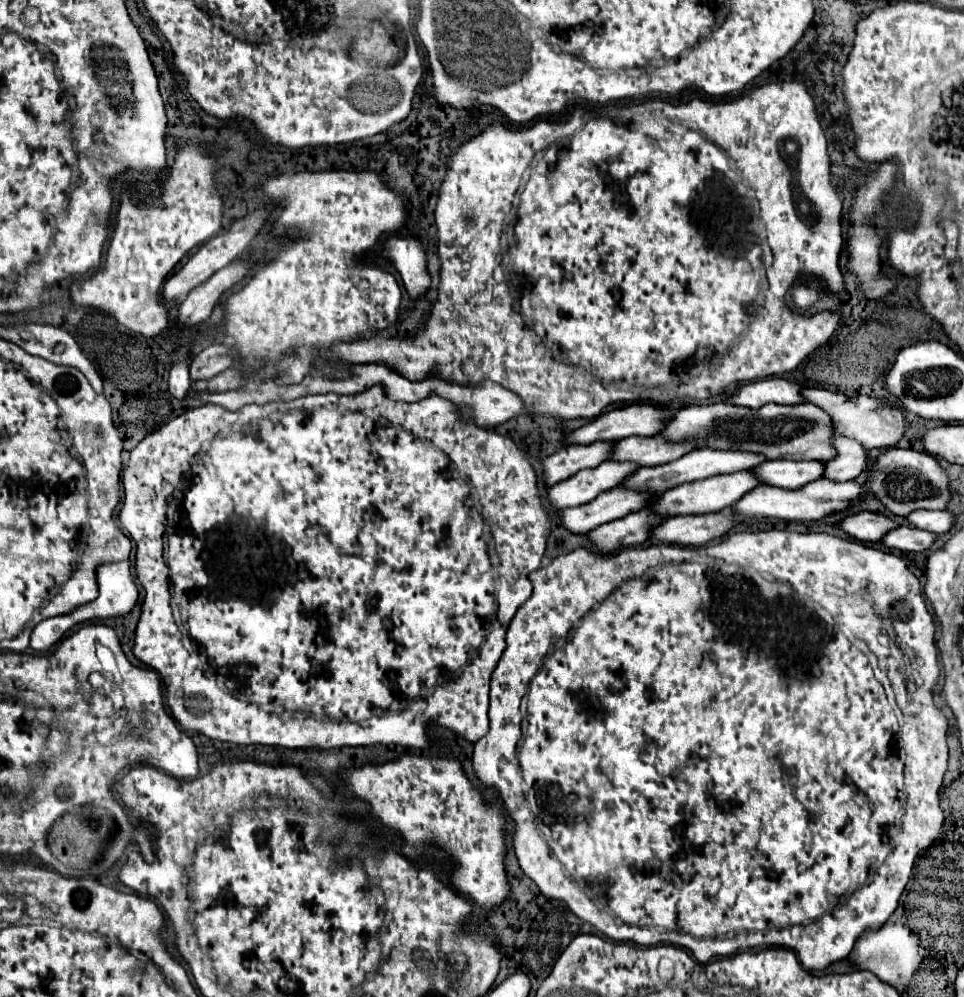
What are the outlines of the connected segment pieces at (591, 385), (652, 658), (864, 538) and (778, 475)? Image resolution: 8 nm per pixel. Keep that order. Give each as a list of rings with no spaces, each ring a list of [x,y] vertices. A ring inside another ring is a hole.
[[[790,80],[790,82],[770,82],[770,84],[764,84],[756,90],[752,90],[752,94],[740,98],[740,100],[734,100],[734,102],[708,102],[708,100],[702,100],[702,98],[692,98],[690,102],[684,102],[684,104],[678,104],[678,106],[672,106],[668,102],[662,102],[662,100],[646,100],[637,104],[623,104],[620,107],[622,116],[619,116],[618,122],[610,120],[610,118],[600,118],[600,116],[588,116],[586,122],[574,130],[572,136],[564,136],[564,128],[568,130],[568,122],[550,122],[550,120],[542,120],[542,122],[536,122],[532,128],[528,130],[520,130],[520,132],[514,132],[514,130],[508,130],[504,124],[500,122],[492,122],[488,124],[480,134],[476,134],[474,138],[470,138],[468,142],[464,142],[462,146],[458,146],[450,158],[448,158],[448,166],[446,166],[446,176],[440,184],[440,194],[438,194],[438,202],[436,202],[436,212],[434,212],[434,218],[436,218],[436,226],[438,226],[438,256],[440,256],[440,284],[438,284],[438,298],[432,306],[432,312],[424,324],[424,328],[420,328],[416,334],[412,336],[406,336],[406,338],[384,338],[384,336],[372,336],[372,338],[364,338],[364,340],[356,340],[352,344],[338,344],[336,348],[332,348],[332,352],[336,354],[336,358],[340,358],[342,362],[352,362],[352,364],[384,364],[388,368],[392,368],[394,372],[398,372],[400,376],[406,376],[408,380],[426,380],[430,376],[436,376],[440,380],[446,380],[450,384],[462,384],[462,386],[476,386],[484,380],[492,380],[504,388],[508,388],[510,392],[516,392],[522,402],[524,402],[524,408],[526,412],[530,412],[532,416],[552,416],[552,418],[564,418],[564,420],[570,420],[570,418],[596,418],[598,414],[604,412],[606,406],[614,404],[614,402],[632,402],[632,400],[652,400],[656,404],[672,404],[674,400],[696,400],[696,402],[712,402],[714,398],[722,396],[726,392],[728,386],[738,386],[740,382],[754,382],[754,380],[764,380],[764,378],[770,378],[770,376],[778,376],[778,374],[786,374],[786,372],[794,372],[814,350],[818,350],[820,346],[824,346],[826,342],[832,340],[832,336],[836,334],[836,330],[840,328],[840,322],[842,322],[842,314],[838,310],[820,310],[816,314],[800,314],[796,310],[792,310],[788,304],[786,304],[786,292],[790,292],[790,288],[794,288],[798,282],[800,282],[800,276],[810,276],[808,280],[814,280],[814,282],[824,282],[826,284],[826,290],[836,294],[836,296],[842,296],[844,294],[844,278],[842,278],[842,270],[840,270],[840,252],[842,252],[842,246],[844,246],[844,240],[842,240],[842,200],[832,184],[832,172],[830,172],[830,156],[828,156],[828,140],[822,132],[822,126],[820,126],[820,116],[816,112],[816,104],[814,104],[814,98],[812,94],[808,92],[806,84],[804,82],[798,82],[798,80]],[[786,140],[794,140],[800,148],[798,152],[798,164],[796,168],[792,170],[792,162],[790,158],[784,158],[782,156],[782,144]],[[530,168],[530,178],[524,186],[524,190],[520,192],[520,204],[516,208],[516,212],[512,210],[512,200],[514,200],[514,194],[520,186],[520,178],[524,174],[524,170]],[[792,172],[794,172],[794,180],[796,180],[796,188],[802,196],[792,196]],[[798,198],[806,198],[810,208],[812,208],[812,216],[802,216],[800,210],[798,210]]]
[[[766,530],[766,532],[736,532],[736,534],[730,534],[730,536],[728,536],[728,538],[724,538],[724,540],[720,540],[720,542],[714,542],[714,544],[708,544],[708,546],[704,546],[704,548],[702,548],[702,550],[700,550],[700,552],[699,552],[699,548],[695,548],[695,547],[692,547],[692,548],[684,548],[684,547],[682,547],[682,546],[680,546],[680,545],[677,545],[677,544],[673,544],[673,545],[672,545],[672,544],[662,544],[662,543],[655,543],[655,544],[648,544],[648,545],[647,545],[647,546],[644,546],[644,548],[624,548],[624,550],[622,550],[622,552],[620,552],[620,554],[610,554],[610,556],[600,556],[600,554],[598,554],[598,552],[592,552],[592,550],[586,550],[586,548],[578,548],[578,550],[572,550],[572,552],[568,552],[568,554],[562,554],[562,556],[558,556],[558,558],[554,558],[554,560],[552,560],[552,562],[550,562],[550,564],[548,564],[548,566],[544,566],[544,568],[538,568],[538,570],[536,570],[536,572],[532,572],[532,574],[530,574],[530,582],[532,582],[532,586],[534,586],[534,592],[532,592],[532,596],[530,596],[530,600],[528,600],[528,602],[524,602],[524,606],[520,606],[520,610],[518,610],[518,612],[516,612],[516,616],[514,616],[514,618],[512,618],[512,622],[510,622],[510,626],[508,626],[508,632],[506,632],[506,648],[504,648],[504,652],[502,652],[502,658],[500,658],[500,662],[498,662],[498,664],[496,664],[496,668],[494,668],[494,672],[492,672],[492,678],[490,678],[490,730],[488,730],[488,734],[486,734],[486,736],[482,736],[482,738],[480,738],[480,740],[478,740],[478,742],[476,742],[476,744],[474,744],[474,756],[472,756],[472,764],[474,764],[474,772],[476,772],[476,776],[478,776],[478,778],[480,778],[480,780],[482,780],[482,782],[484,782],[484,786],[488,786],[488,788],[494,788],[494,790],[496,790],[496,792],[498,792],[498,794],[500,794],[500,802],[502,802],[502,806],[504,806],[504,810],[506,810],[506,812],[508,812],[508,816],[510,816],[510,818],[512,818],[512,820],[514,820],[514,850],[516,850],[516,856],[518,856],[518,862],[520,862],[520,868],[522,868],[522,870],[524,870],[524,874],[526,874],[526,876],[528,876],[528,878],[532,878],[532,880],[534,880],[534,884],[536,884],[536,886],[538,886],[538,888],[540,888],[540,892],[542,892],[542,894],[544,894],[544,896],[550,896],[550,898],[558,898],[558,900],[564,900],[564,902],[568,902],[568,900],[570,900],[570,878],[572,878],[572,880],[576,880],[576,884],[582,884],[582,886],[584,886],[584,890],[586,890],[586,894],[588,894],[588,896],[590,896],[590,898],[592,898],[592,900],[594,900],[594,902],[596,902],[596,904],[598,904],[598,908],[600,908],[600,910],[604,910],[604,912],[612,912],[612,914],[614,914],[614,916],[620,916],[620,920],[628,920],[628,924],[630,924],[630,926],[646,926],[646,928],[666,928],[666,930],[676,930],[676,932],[684,932],[684,934],[692,934],[692,936],[696,936],[696,938],[706,938],[706,942],[708,942],[708,938],[712,938],[712,948],[694,948],[694,950],[692,950],[692,952],[696,952],[696,954],[694,954],[694,956],[696,956],[696,958],[698,958],[698,960],[700,960],[700,962],[708,962],[708,960],[712,960],[712,958],[716,958],[716,956],[726,956],[726,954],[734,954],[734,952],[740,952],[740,950],[750,950],[750,948],[766,948],[766,946],[778,946],[778,948],[788,948],[788,950],[792,950],[792,952],[794,952],[794,954],[796,954],[796,956],[798,956],[798,960],[800,960],[800,962],[802,962],[802,966],[804,966],[804,968],[808,968],[808,970],[824,970],[824,968],[826,968],[826,966],[828,966],[828,964],[832,964],[832,962],[836,962],[836,960],[842,960],[842,958],[846,958],[846,956],[848,956],[848,954],[850,954],[850,950],[852,950],[852,946],[854,946],[854,944],[856,944],[856,940],[858,940],[858,938],[860,938],[860,936],[862,936],[862,934],[864,934],[864,932],[866,932],[866,930],[878,930],[878,928],[880,928],[880,926],[882,926],[882,924],[884,924],[884,922],[886,922],[886,920],[888,920],[888,918],[890,918],[890,914],[892,914],[892,912],[894,912],[894,910],[896,910],[896,908],[898,908],[898,900],[900,900],[900,894],[902,894],[902,890],[904,890],[904,886],[906,886],[906,884],[908,884],[908,878],[910,878],[910,874],[912,874],[912,866],[914,866],[914,860],[916,860],[916,856],[918,856],[918,854],[920,854],[920,850],[924,850],[924,848],[928,848],[928,846],[930,846],[930,844],[932,844],[932,842],[934,842],[934,840],[936,840],[936,838],[938,838],[938,834],[940,834],[940,828],[942,828],[942,822],[944,822],[944,814],[942,814],[942,808],[940,808],[940,802],[938,802],[938,792],[940,792],[940,786],[942,786],[942,776],[944,776],[944,772],[946,772],[946,766],[948,766],[948,746],[946,746],[946,730],[948,730],[948,722],[946,722],[946,718],[944,718],[944,714],[942,714],[942,712],[940,712],[940,710],[938,710],[938,708],[936,708],[936,706],[934,706],[934,702],[932,702],[932,688],[934,688],[934,684],[936,684],[936,680],[938,680],[938,660],[937,660],[937,658],[938,658],[938,649],[937,649],[937,647],[936,647],[936,645],[935,645],[935,640],[934,640],[934,620],[932,620],[932,616],[930,616],[930,614],[928,614],[928,610],[926,610],[926,604],[924,604],[924,600],[922,600],[922,596],[920,596],[920,582],[918,582],[918,578],[916,578],[916,576],[914,576],[914,574],[912,574],[912,572],[910,572],[910,570],[908,570],[908,568],[906,568],[906,562],[904,562],[904,560],[902,560],[902,558],[900,558],[900,556],[896,556],[896,554],[890,554],[890,552],[884,552],[884,550],[878,550],[878,548],[868,548],[868,546],[864,546],[864,544],[860,544],[860,542],[854,542],[854,540],[844,540],[844,538],[838,538],[838,536],[830,536],[830,534],[798,534],[798,532],[782,532],[782,530]],[[760,593],[761,593],[761,594],[762,594],[762,595],[763,595],[763,596],[764,596],[764,597],[765,597],[765,598],[767,598],[767,599],[768,599],[768,600],[766,600],[766,604],[764,604],[764,602],[762,602],[762,598],[760,598]],[[783,598],[787,598],[787,599],[792,599],[792,602],[794,602],[794,600],[795,600],[795,602],[800,602],[800,604],[802,604],[802,606],[807,606],[807,609],[810,609],[810,610],[811,610],[811,611],[814,611],[814,612],[816,612],[816,614],[818,614],[818,616],[820,616],[820,618],[822,618],[822,620],[824,620],[824,622],[828,622],[828,624],[830,624],[830,626],[834,626],[834,628],[836,628],[836,630],[838,630],[838,632],[842,632],[842,634],[844,634],[844,636],[846,636],[846,638],[848,638],[848,640],[850,640],[850,644],[852,644],[852,650],[856,650],[856,648],[858,648],[858,650],[860,650],[860,652],[862,652],[862,654],[864,654],[864,656],[866,656],[866,658],[868,658],[868,660],[864,660],[864,668],[856,668],[856,672],[844,672],[844,674],[840,674],[840,676],[838,676],[838,672],[804,672],[804,678],[806,678],[806,676],[810,676],[810,680],[804,680],[804,682],[788,682],[788,676],[786,676],[786,674],[788,674],[788,668],[790,668],[790,672],[792,672],[792,664],[790,664],[790,660],[788,660],[788,658],[786,658],[786,660],[784,660],[784,656],[782,656],[782,658],[780,658],[780,660],[778,660],[778,656],[776,656],[776,658],[774,658],[774,656],[770,656],[770,652],[772,652],[772,650],[774,650],[774,644],[776,644],[776,642],[778,642],[778,638],[780,638],[780,632],[778,632],[778,630],[776,630],[776,628],[768,628],[768,632],[766,632],[766,628],[760,628],[760,630],[756,630],[756,624],[750,624],[750,626],[748,626],[748,622],[752,622],[752,620],[750,620],[750,618],[748,618],[748,602],[754,602],[754,604],[764,604],[764,606],[762,606],[762,608],[764,608],[764,616],[770,616],[770,618],[772,618],[772,624],[770,624],[770,626],[776,626],[776,618],[780,618],[780,610],[774,610],[774,606],[780,606],[780,599],[783,599]],[[740,634],[748,634],[748,642],[750,642],[750,644],[752,644],[752,642],[754,642],[754,644],[760,644],[760,646],[762,646],[762,648],[764,648],[764,650],[766,650],[766,652],[760,652],[760,650],[758,650],[758,646],[754,646],[754,644],[752,644],[752,650],[750,650],[750,644],[748,644],[748,642],[746,642],[746,636],[744,636],[744,640],[742,640],[742,638],[740,638],[740,642],[738,642],[738,636],[740,636]],[[524,694],[528,694],[528,718],[526,718],[526,719],[525,719],[525,718],[524,718],[524,717],[523,717],[523,716],[522,716],[522,714],[520,714],[520,704],[522,704],[522,698],[524,698]]]
[[[866,510],[846,514],[842,520],[836,522],[836,526],[846,532],[850,538],[860,542],[880,542],[880,536],[888,528],[896,528],[898,524],[888,520],[882,514],[872,514]]]
[[[766,460],[750,468],[750,472],[762,482],[780,488],[800,488],[822,476],[822,462],[790,462],[790,460]]]

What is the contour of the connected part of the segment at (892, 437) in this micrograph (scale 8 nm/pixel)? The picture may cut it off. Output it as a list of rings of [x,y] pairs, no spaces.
[[[802,388],[800,396],[806,402],[812,402],[814,406],[822,408],[830,420],[832,420],[832,430],[836,436],[848,436],[854,438],[856,442],[860,442],[864,448],[888,448],[888,446],[896,446],[896,442],[902,438],[902,410],[894,408],[886,402],[880,402],[876,398],[868,398],[868,396],[856,396],[856,398],[848,398],[844,394],[836,394],[824,388]]]

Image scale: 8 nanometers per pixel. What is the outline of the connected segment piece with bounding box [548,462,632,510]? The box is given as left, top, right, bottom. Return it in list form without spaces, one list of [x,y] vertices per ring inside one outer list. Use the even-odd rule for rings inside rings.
[[[600,464],[596,468],[586,468],[574,474],[568,480],[562,480],[548,488],[548,500],[552,508],[572,508],[582,506],[590,500],[594,500],[600,492],[616,488],[624,476],[632,470],[632,464]]]

